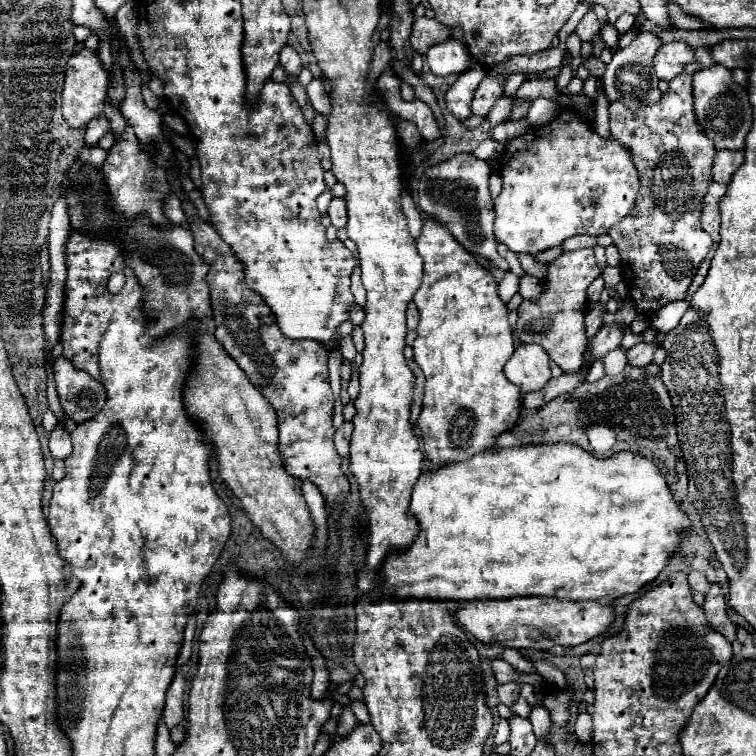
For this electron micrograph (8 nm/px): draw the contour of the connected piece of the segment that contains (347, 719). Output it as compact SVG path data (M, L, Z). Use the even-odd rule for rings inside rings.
M343 706L343 712L341 712L339 720L337 720L337 734L339 736L347 736L353 730L355 724L357 724L357 718L353 716L351 708L349 706Z

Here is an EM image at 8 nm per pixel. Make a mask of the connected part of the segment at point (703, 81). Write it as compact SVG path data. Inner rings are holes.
M715 64L711 68L703 68L695 72L693 104L695 104L695 118L701 126L701 132L705 132L705 136L709 136L709 140L713 140L717 148L743 150L745 134L749 132L753 118L751 118L751 106L747 100L747 90L745 86L733 82L731 70L727 70L721 64Z

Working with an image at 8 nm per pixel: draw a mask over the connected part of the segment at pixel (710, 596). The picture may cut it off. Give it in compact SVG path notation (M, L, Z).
M713 584L703 602L705 618L713 628L717 628L717 632L721 632L729 642L733 642L735 640L735 624L729 620L725 608L727 606L725 606L723 588L719 584Z

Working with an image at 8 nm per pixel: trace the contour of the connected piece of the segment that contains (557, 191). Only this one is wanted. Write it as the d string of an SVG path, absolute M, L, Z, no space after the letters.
M565 109L549 124L507 142L501 156L501 178L503 190L495 198L495 238L513 252L529 254L559 246L565 238L577 234L607 234L613 224L623 220L623 216L633 210L641 188L629 148L625 148L619 140L601 138L587 122L579 118L574 109Z

